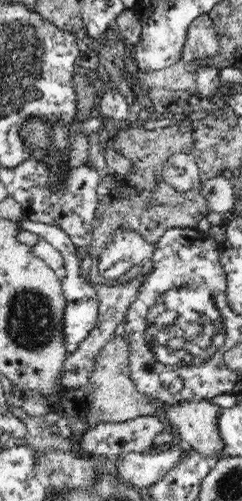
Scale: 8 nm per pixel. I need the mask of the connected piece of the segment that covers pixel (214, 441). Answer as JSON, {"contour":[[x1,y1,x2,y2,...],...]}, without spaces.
{"contour":[[208,400,165,405,165,421,185,443,204,457,222,456,224,442,219,432,219,407]]}

